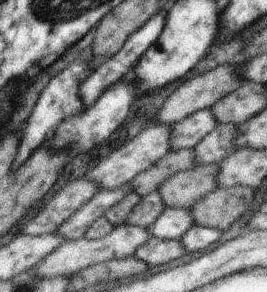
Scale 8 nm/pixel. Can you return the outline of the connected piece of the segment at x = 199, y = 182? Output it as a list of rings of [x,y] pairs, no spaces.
[[[220,164],[197,165],[192,170],[169,176],[162,183],[158,192],[167,207],[192,209],[200,199],[217,189],[216,179],[219,172]]]

